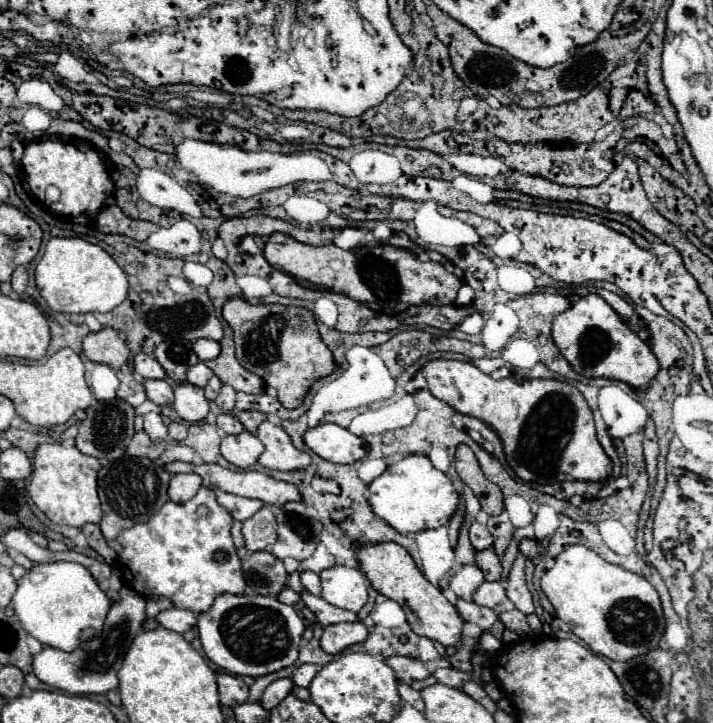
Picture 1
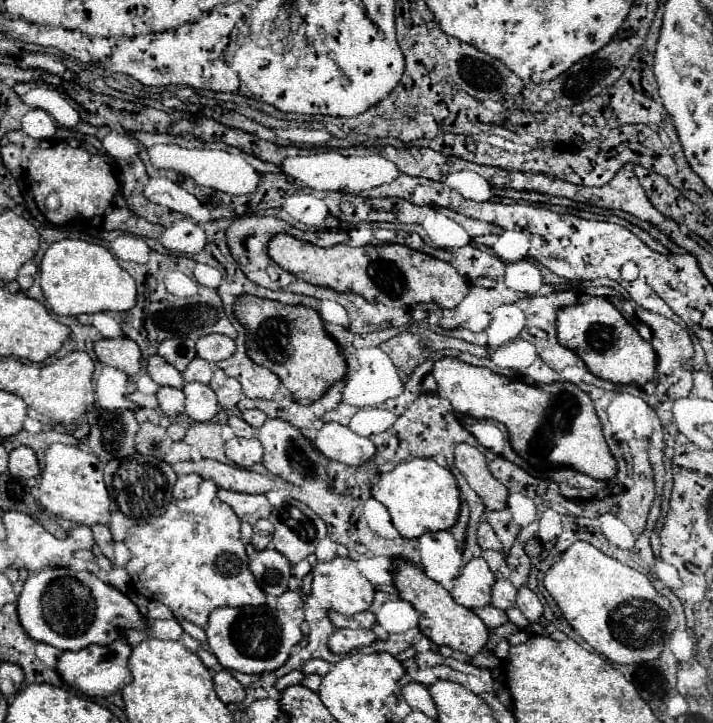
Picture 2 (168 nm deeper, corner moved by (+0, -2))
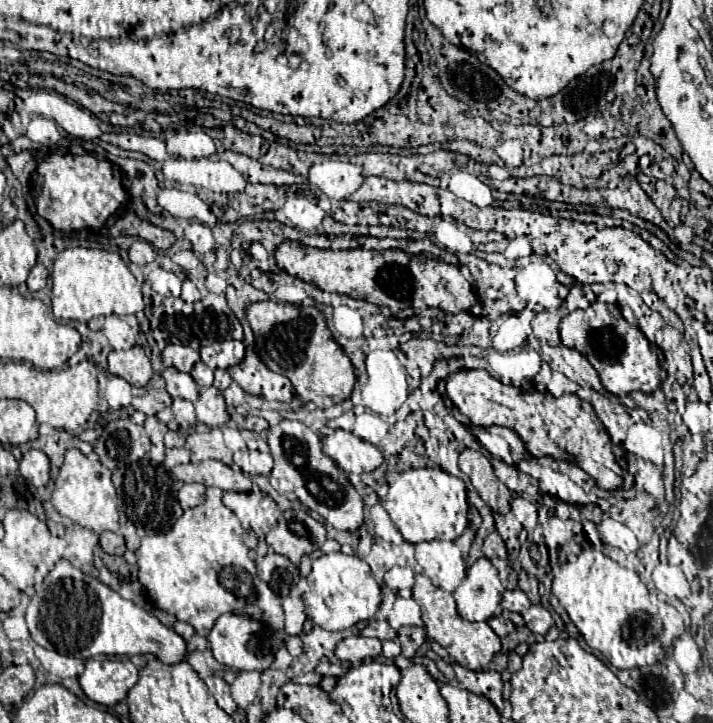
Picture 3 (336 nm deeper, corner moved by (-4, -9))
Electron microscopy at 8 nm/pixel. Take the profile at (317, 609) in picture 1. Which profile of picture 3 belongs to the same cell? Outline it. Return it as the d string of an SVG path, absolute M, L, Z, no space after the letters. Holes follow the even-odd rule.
M368 620L368 624L364 626L364 630L360 632L362 636L374 636L378 640L394 640L396 632L386 624L386 620Z

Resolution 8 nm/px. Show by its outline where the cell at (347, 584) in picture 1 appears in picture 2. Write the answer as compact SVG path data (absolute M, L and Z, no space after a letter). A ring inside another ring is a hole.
M334 557L332 561L318 563L312 569L314 581L312 581L312 595L314 599L326 609L326 611L336 611L344 615L354 615L360 611L366 611L374 599L374 587L362 577L358 571L356 563L348 557Z

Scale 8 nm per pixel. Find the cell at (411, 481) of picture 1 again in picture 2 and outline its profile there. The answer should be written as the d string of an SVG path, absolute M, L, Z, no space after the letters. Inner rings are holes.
M414 457L398 463L392 471L382 473L378 483L372 487L372 497L380 501L402 537L416 539L428 531L450 529L459 515L461 499L457 481L452 471L440 467L434 459Z

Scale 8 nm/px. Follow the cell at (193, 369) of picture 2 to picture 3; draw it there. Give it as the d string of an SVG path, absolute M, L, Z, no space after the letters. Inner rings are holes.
M196 362L196 364L194 364L190 376L194 378L198 390L202 390L202 388L210 388L210 386L212 386L212 380L214 380L214 372L212 372L206 364L202 364L202 362Z

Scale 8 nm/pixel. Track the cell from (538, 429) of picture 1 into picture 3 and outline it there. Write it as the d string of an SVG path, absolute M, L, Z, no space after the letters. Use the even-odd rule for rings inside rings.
M462 368L446 378L446 392L454 406L470 418L474 426L504 426L514 430L526 450L534 458L550 456L556 460L566 460L578 464L586 474L590 474L598 488L616 490L622 486L622 468L614 460L612 442L602 428L592 404L574 394L564 394L554 398L542 392L524 392L514 386L506 386L492 378L486 370Z

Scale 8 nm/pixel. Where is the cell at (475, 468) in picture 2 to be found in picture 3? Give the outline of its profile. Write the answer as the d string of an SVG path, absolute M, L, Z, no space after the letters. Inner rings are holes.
M464 450L460 454L460 470L464 474L468 474L472 486L476 488L476 492L480 494L480 498L494 510L500 514L508 514L510 512L510 490L496 478L492 464L488 462L488 458L476 450Z

